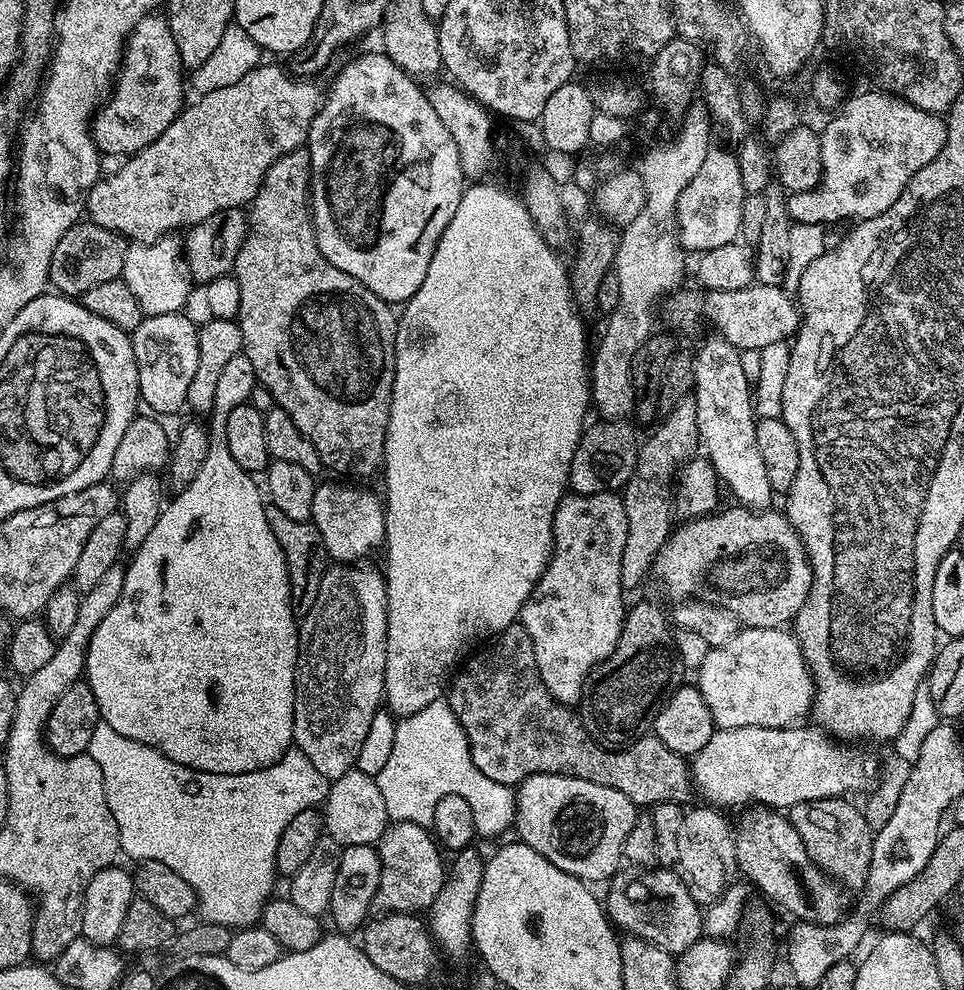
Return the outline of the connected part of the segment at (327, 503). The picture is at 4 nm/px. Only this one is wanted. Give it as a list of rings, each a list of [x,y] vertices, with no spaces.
[[[328,478],[325,482],[317,483],[314,490],[314,510],[312,511],[311,523],[316,525],[316,529],[322,534],[322,542],[329,557],[333,561],[355,565],[363,556],[368,556],[372,548],[380,548],[384,543],[384,505],[381,497],[372,492],[367,492],[364,488],[355,488],[355,483],[341,482],[336,478]]]

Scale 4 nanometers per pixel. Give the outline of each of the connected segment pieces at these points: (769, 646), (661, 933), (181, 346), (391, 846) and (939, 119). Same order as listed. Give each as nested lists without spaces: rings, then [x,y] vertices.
[[[741,627],[734,634],[734,638],[730,638],[730,642],[709,647],[706,658],[702,658],[695,676],[695,687],[700,689],[700,694],[710,710],[712,722],[716,728],[737,728],[738,726],[787,728],[803,721],[800,719],[809,715],[812,706],[814,689],[808,664],[804,661],[804,655],[795,635],[783,627]]]
[[[628,870],[632,872],[617,871],[612,877],[608,888],[608,900],[606,899],[606,911],[608,919],[613,925],[621,926],[628,920],[627,931],[631,935],[649,940],[652,944],[657,944],[662,950],[673,954],[685,952],[694,942],[701,939],[704,930],[704,914],[702,906],[698,901],[690,896],[690,891],[680,880],[677,873],[672,870]]]
[[[179,311],[145,316],[130,334],[138,366],[140,400],[148,403],[153,413],[176,412],[185,407],[190,378],[194,378],[194,370],[198,367],[198,324],[184,315]]]
[[[397,819],[389,823],[380,843],[375,845],[382,862],[380,889],[372,903],[377,913],[410,912],[420,914],[431,909],[444,885],[446,860],[440,857],[441,847],[423,824],[402,822]]]
[[[883,90],[875,91],[860,92],[852,97],[849,95],[840,104],[835,113],[837,116],[825,126],[824,132],[822,128],[819,138],[822,146],[822,166],[826,171],[815,188],[795,193],[796,205],[792,204],[790,208],[790,216],[795,223],[829,226],[828,224],[836,224],[839,220],[859,222],[874,218],[882,214],[882,210],[890,210],[890,206],[898,202],[898,194],[906,190],[910,178],[914,178],[914,174],[918,174],[922,166],[938,158],[948,133],[945,117],[918,110],[899,96]]]

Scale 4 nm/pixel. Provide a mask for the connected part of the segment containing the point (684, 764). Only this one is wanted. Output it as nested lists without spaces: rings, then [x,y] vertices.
[[[519,622],[502,630],[499,636],[463,661],[462,667],[453,675],[446,689],[446,699],[450,710],[454,710],[454,718],[458,718],[466,734],[474,766],[478,766],[478,770],[482,770],[482,774],[494,782],[519,786],[534,774],[586,778],[586,782],[598,782],[598,786],[610,786],[610,790],[626,794],[626,798],[630,798],[630,802],[637,806],[684,806],[694,796],[689,761],[666,747],[655,734],[645,734],[639,740],[633,740],[631,744],[615,750],[591,739],[584,731],[579,715],[569,705],[559,704],[550,690],[546,690],[538,674],[538,662],[534,662],[534,642],[530,642],[530,634],[526,634],[523,624]]]

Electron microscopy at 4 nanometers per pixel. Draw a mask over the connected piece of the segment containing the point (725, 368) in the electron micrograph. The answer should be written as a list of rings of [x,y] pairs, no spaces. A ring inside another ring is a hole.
[[[713,337],[704,341],[692,356],[692,399],[695,402],[700,444],[717,479],[728,486],[737,499],[735,501],[753,511],[767,511],[774,493],[766,476],[766,466],[759,456],[750,380],[746,378],[741,353],[723,337]]]

